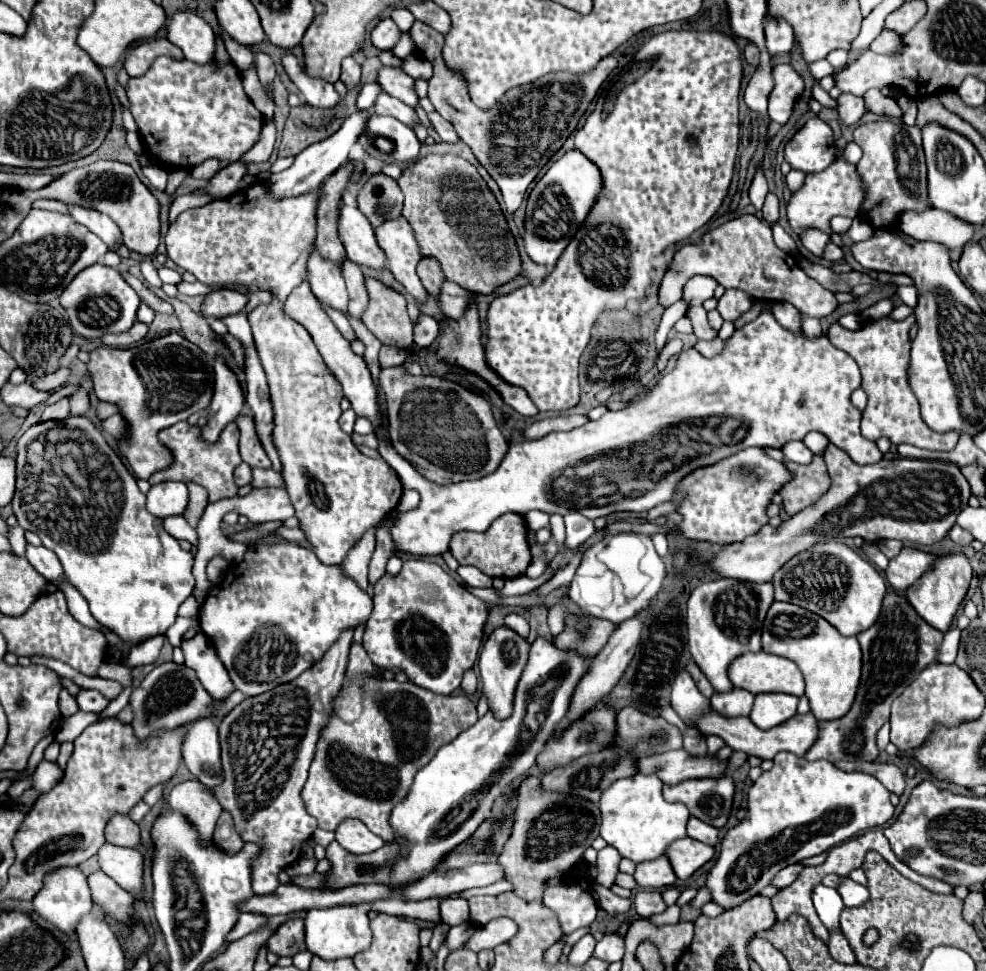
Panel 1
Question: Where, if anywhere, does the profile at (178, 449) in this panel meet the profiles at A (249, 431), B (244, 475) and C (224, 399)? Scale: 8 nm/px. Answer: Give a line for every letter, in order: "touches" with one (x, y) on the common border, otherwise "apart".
A: touches (237, 440)
B: touches (234, 477)
C: touches (219, 434)

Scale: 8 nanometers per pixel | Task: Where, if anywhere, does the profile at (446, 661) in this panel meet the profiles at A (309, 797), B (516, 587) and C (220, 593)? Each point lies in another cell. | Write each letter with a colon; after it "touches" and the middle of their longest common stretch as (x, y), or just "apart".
A: touches (428, 689)
B: touches (517, 595)
C: touches (371, 612)

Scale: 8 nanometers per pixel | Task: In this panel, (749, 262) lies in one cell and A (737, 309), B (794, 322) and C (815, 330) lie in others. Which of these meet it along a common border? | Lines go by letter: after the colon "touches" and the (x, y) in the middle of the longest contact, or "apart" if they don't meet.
A: touches (743, 291)
B: touches (790, 304)
C: touches (810, 316)

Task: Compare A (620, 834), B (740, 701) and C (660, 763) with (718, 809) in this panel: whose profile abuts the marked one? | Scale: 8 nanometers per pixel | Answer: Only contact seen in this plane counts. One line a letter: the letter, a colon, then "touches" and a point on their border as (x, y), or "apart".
A: touches (675, 801)
B: apart
C: touches (692, 778)

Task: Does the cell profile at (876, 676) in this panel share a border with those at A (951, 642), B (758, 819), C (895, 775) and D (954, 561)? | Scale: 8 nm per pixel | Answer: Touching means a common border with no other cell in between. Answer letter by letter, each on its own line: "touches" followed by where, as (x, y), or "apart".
A: touches (939, 647)
B: touches (821, 759)
C: touches (861, 761)
D: touches (921, 616)

